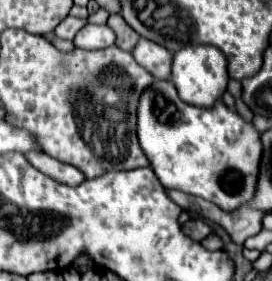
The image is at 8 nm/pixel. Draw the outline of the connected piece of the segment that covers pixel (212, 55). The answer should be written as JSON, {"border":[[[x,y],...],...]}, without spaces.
{"border":[[[188,45],[174,53],[172,59],[172,75],[174,87],[178,89],[180,99],[198,107],[212,107],[216,99],[226,91],[228,71],[226,71],[226,57],[220,49],[212,45]]]}

